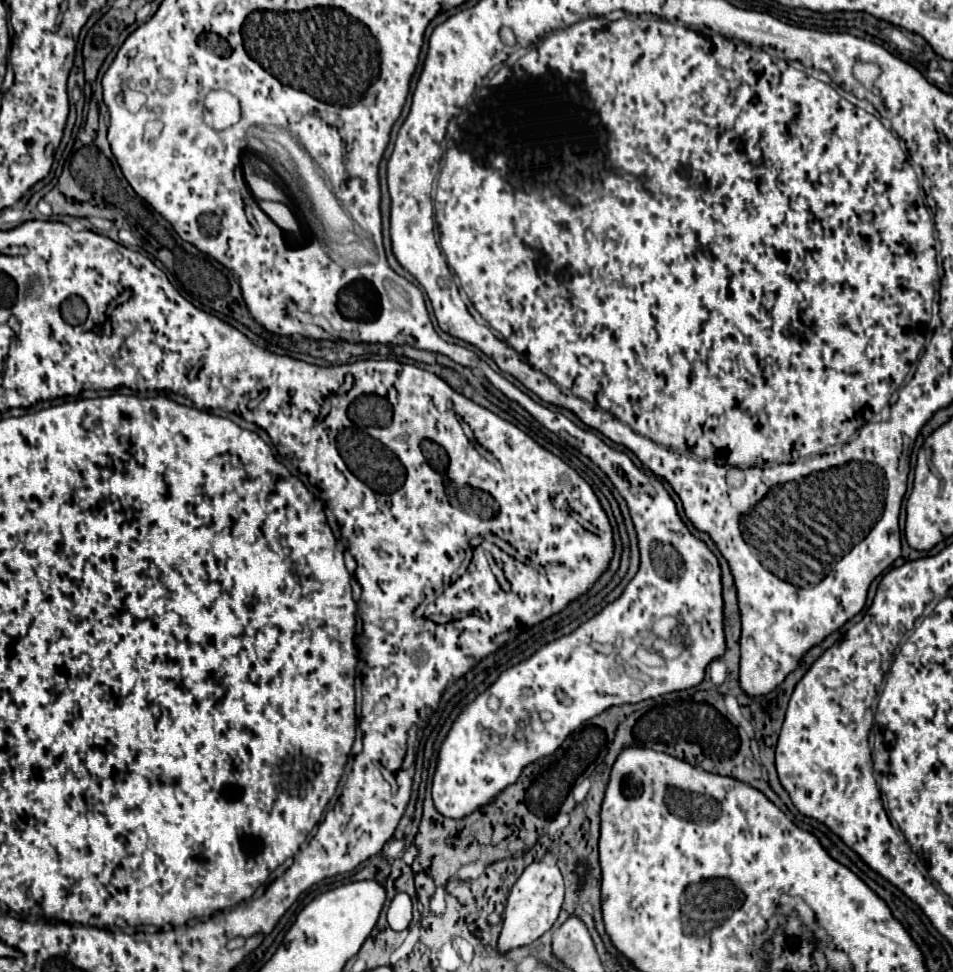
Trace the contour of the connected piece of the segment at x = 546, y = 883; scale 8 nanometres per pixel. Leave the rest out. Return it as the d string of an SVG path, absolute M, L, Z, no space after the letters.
M538 860L526 866L522 876L516 880L516 884L510 890L508 904L506 904L506 914L504 914L504 928L500 936L500 948L502 952L510 948L518 948L522 944L530 944L542 936L542 932L550 930L552 924L556 922L560 908L564 902L564 880L554 862L548 860Z

